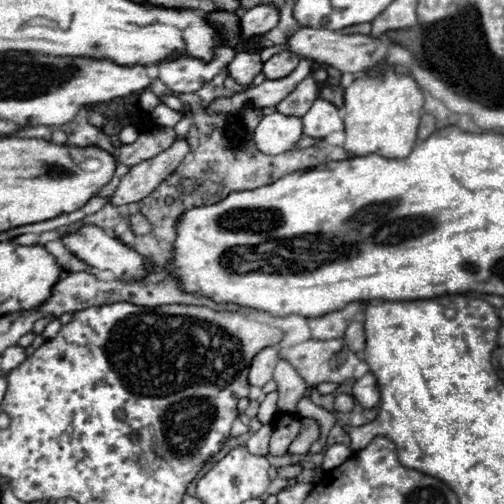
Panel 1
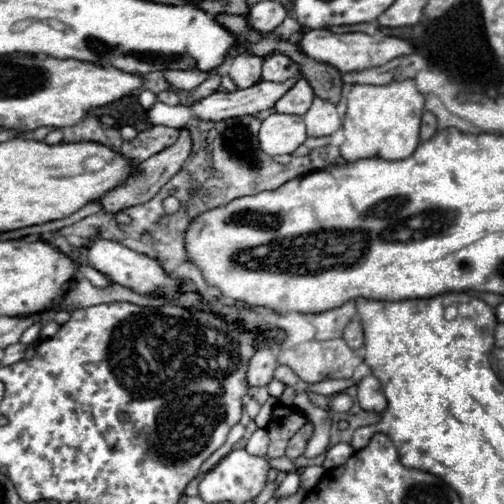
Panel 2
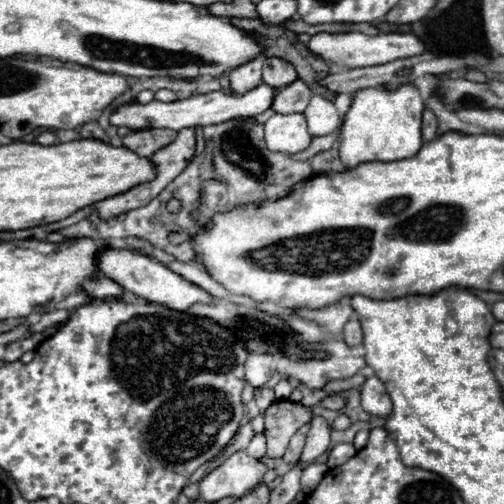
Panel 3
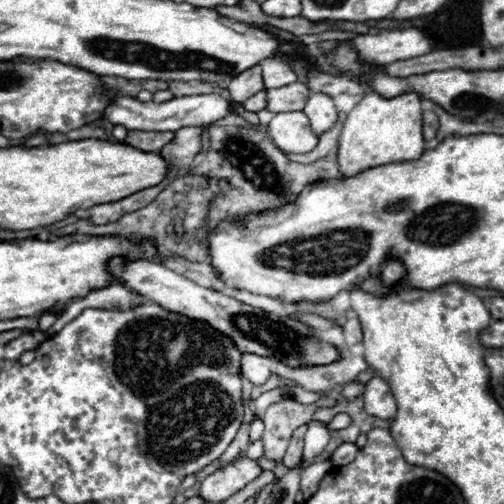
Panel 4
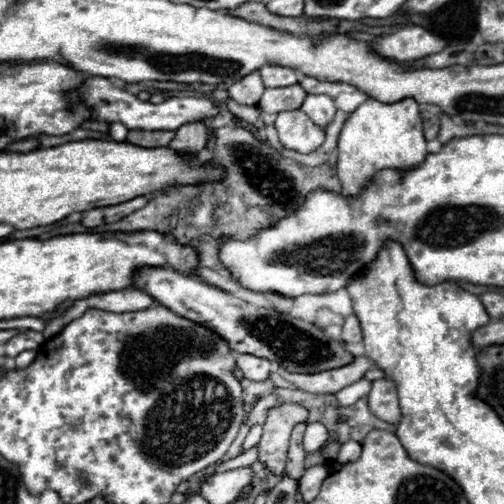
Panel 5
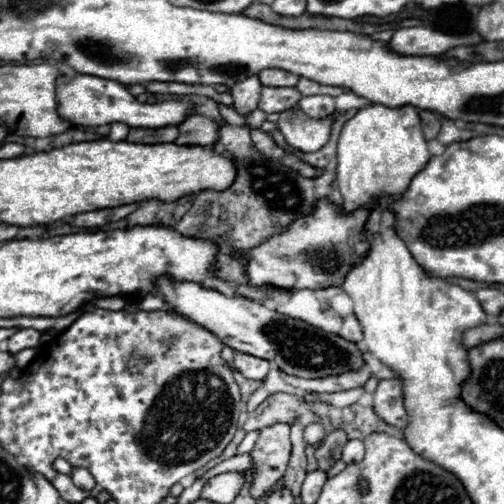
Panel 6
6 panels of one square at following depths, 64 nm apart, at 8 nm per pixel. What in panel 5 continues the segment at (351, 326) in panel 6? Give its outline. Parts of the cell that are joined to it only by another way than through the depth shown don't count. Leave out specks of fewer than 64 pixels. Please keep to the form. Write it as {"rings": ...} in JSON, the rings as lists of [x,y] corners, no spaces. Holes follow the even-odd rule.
{"rings":[[[348,316],[344,320],[344,328],[342,328],[342,340],[346,344],[352,342],[362,342],[362,330],[360,330],[360,322],[356,316]]]}

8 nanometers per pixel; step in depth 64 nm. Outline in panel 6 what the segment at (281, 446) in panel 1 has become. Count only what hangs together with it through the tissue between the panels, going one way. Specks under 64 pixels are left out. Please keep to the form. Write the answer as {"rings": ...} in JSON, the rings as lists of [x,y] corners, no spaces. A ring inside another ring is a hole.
{"rings":[[[274,424],[260,430],[252,456],[252,470],[254,478],[250,484],[250,494],[254,498],[266,496],[276,482],[284,476],[284,470],[290,462],[292,444],[290,444],[290,426],[288,424]]]}

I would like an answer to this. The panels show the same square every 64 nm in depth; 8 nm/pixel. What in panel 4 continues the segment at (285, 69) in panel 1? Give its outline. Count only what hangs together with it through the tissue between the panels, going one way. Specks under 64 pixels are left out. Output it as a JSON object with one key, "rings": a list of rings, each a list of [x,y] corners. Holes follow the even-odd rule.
{"rings":[[[268,58],[260,66],[262,66],[262,76],[264,76],[266,88],[280,88],[280,86],[288,86],[298,80],[298,74],[282,58]]]}

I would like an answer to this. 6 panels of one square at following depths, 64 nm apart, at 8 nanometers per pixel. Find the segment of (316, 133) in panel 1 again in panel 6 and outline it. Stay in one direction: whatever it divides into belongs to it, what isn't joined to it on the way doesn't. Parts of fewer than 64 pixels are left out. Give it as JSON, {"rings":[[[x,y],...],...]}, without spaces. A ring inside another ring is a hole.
{"rings":[[[304,96],[298,106],[312,118],[324,118],[334,112],[334,98],[332,96]]]}

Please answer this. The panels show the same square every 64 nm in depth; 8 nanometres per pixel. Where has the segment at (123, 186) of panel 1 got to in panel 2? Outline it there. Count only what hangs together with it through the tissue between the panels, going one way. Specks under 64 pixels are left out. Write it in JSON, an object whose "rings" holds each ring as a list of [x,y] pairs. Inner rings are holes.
{"rings":[[[186,128],[180,130],[180,136],[176,140],[176,144],[168,146],[166,150],[158,152],[156,156],[144,160],[140,164],[140,176],[130,176],[120,188],[114,188],[112,192],[108,192],[104,198],[100,198],[100,204],[102,204],[102,210],[108,212],[108,214],[118,214],[120,210],[126,210],[126,208],[132,208],[132,206],[140,206],[140,204],[146,204],[148,200],[152,200],[156,196],[156,192],[174,176],[180,172],[182,164],[188,160],[192,152],[192,138],[190,138],[190,132]]]}

